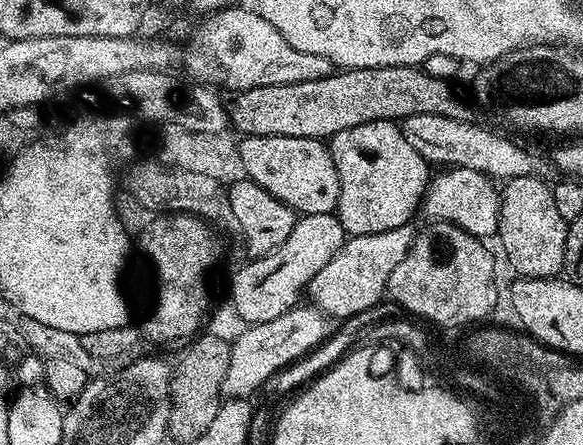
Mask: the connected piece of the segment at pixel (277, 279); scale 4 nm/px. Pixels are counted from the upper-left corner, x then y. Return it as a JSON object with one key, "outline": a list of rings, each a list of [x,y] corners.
{"outline":[[[335,213],[302,214],[296,220],[293,231],[289,231],[289,239],[285,239],[281,247],[264,257],[248,260],[248,265],[241,266],[232,275],[231,305],[236,315],[247,325],[260,325],[296,308],[313,275],[317,275],[317,271],[321,271],[321,267],[325,267],[337,251],[341,251],[344,240],[343,224]]]}

